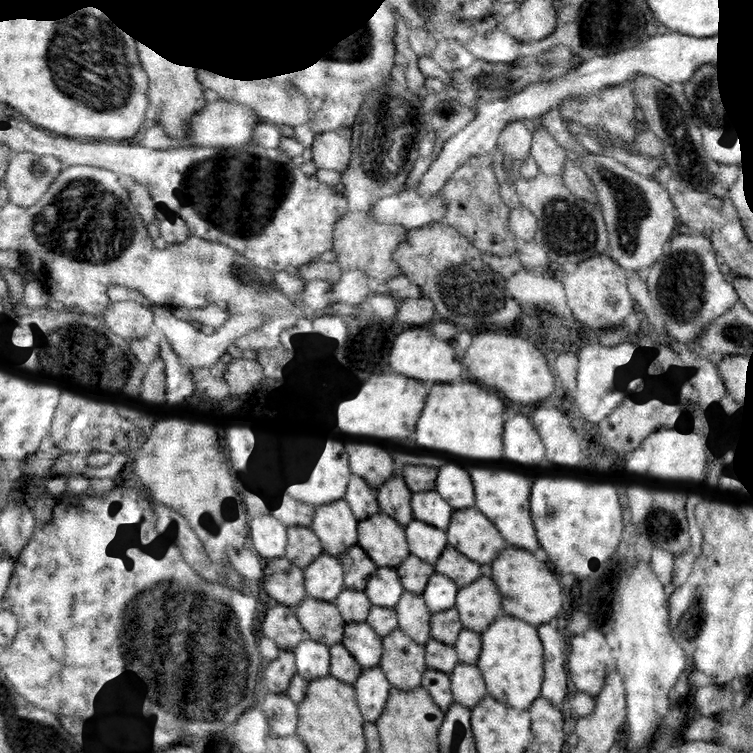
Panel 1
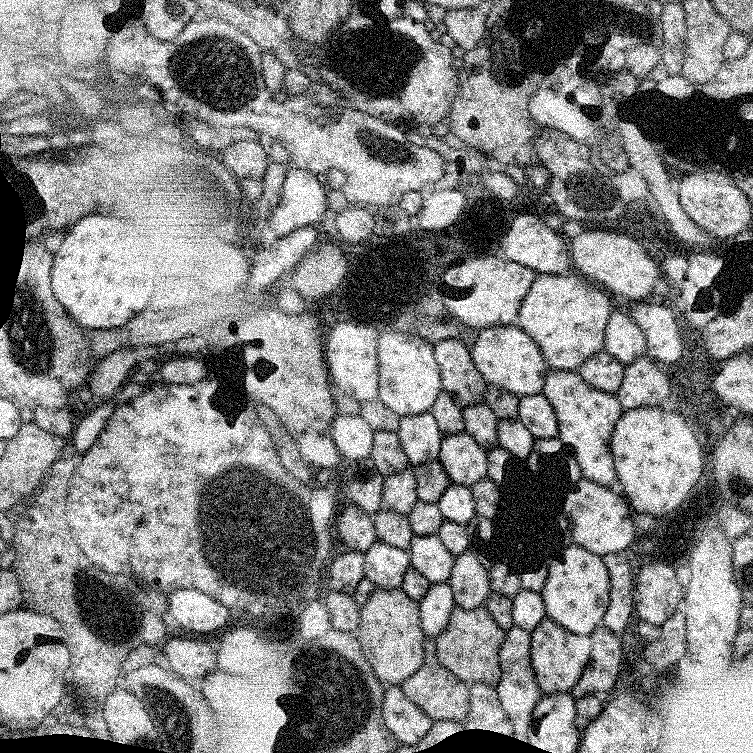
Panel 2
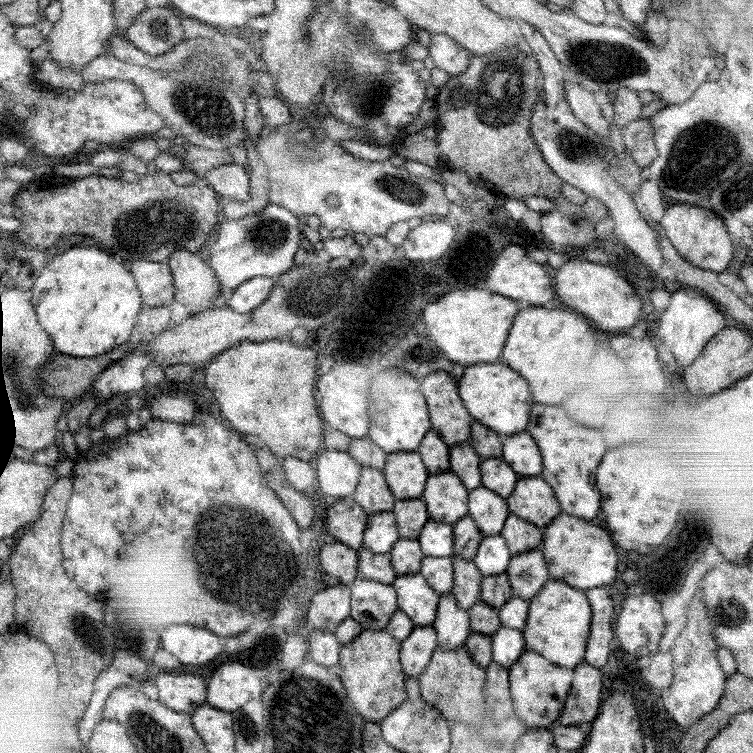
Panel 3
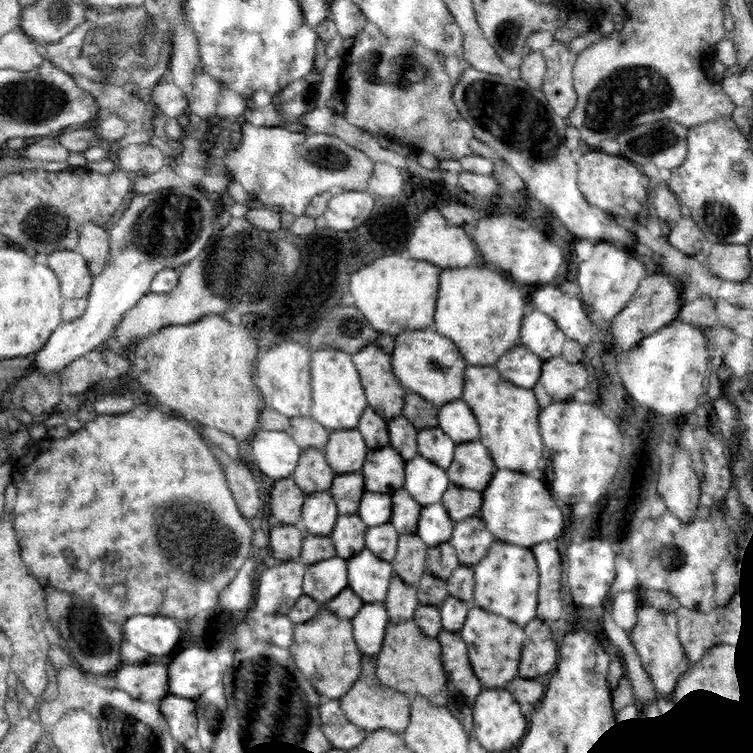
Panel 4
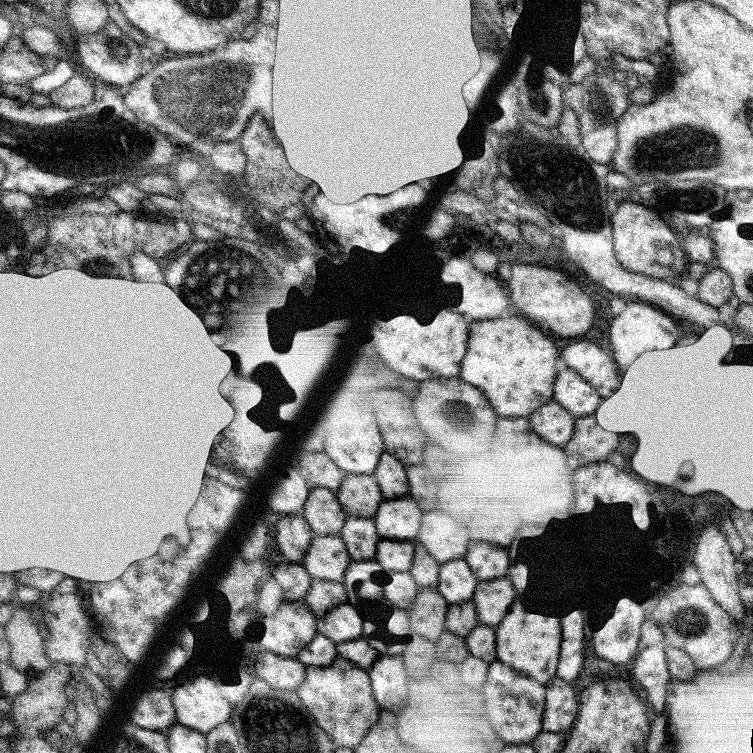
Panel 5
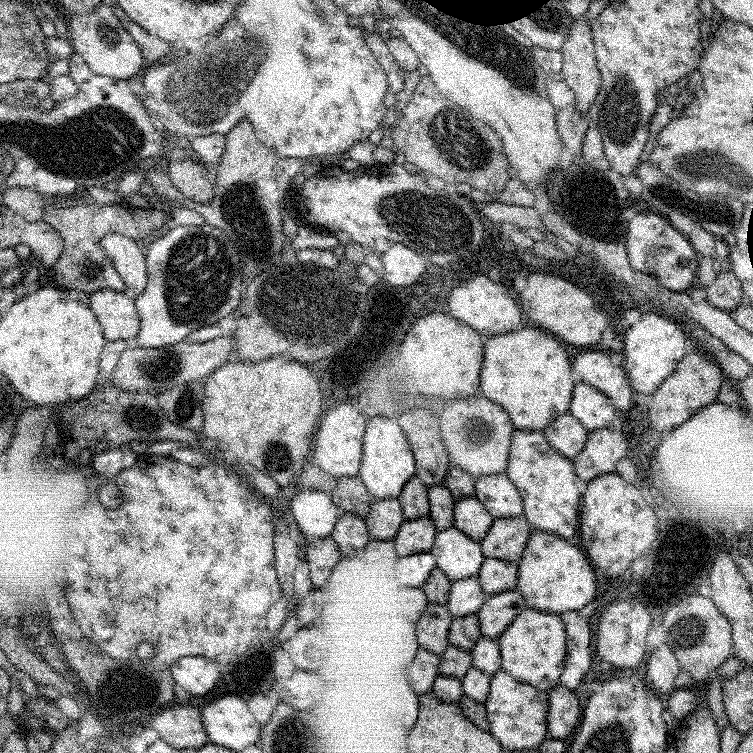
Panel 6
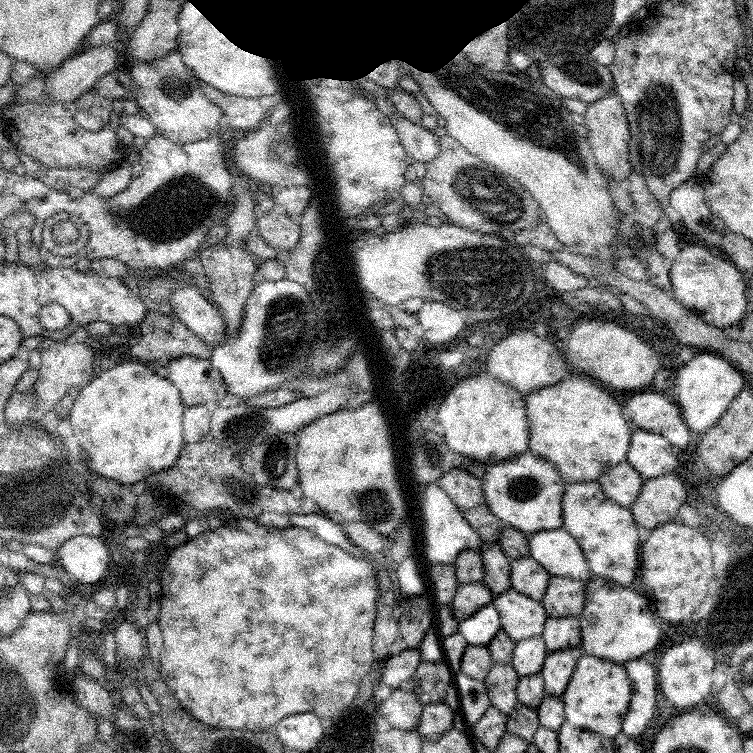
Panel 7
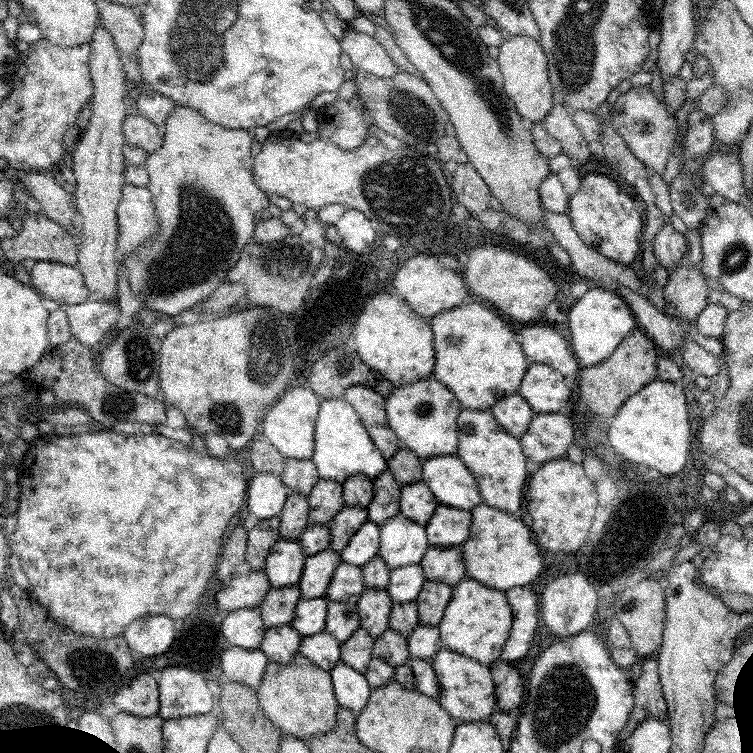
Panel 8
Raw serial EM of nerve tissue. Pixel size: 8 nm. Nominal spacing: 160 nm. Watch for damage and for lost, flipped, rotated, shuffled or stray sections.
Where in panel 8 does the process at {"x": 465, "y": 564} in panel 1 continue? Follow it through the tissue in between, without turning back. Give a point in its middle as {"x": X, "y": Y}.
{"x": 439, "y": 564}

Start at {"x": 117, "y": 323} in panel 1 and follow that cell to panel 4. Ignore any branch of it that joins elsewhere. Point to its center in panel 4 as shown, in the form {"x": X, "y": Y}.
{"x": 140, "y": 159}

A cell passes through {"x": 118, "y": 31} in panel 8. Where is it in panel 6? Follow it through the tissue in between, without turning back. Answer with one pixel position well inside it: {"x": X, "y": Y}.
{"x": 153, "y": 48}

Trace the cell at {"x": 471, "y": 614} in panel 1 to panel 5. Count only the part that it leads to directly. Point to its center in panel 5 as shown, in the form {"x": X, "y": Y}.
{"x": 492, "y": 598}

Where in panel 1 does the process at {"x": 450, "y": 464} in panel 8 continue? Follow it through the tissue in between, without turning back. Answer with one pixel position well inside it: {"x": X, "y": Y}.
{"x": 456, "y": 486}

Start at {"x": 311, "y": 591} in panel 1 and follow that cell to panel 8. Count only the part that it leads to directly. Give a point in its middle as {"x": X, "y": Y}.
{"x": 286, "y": 564}

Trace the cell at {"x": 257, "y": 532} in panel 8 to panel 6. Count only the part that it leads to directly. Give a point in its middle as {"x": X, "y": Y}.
{"x": 324, "y": 555}

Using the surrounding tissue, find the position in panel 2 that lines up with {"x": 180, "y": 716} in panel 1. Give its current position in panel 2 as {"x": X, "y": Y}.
{"x": 243, "y": 595}

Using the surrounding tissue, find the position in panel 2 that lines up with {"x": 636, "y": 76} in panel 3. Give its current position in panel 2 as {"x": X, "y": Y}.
{"x": 650, "y": 44}

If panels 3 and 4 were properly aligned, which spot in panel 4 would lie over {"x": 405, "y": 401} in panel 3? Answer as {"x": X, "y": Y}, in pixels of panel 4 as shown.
{"x": 337, "y": 370}

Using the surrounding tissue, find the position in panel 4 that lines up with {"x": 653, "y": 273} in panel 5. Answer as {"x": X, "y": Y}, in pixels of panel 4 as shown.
{"x": 619, "y": 219}

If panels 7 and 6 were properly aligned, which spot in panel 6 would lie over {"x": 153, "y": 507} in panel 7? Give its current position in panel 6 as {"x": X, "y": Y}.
{"x": 67, "y": 436}

